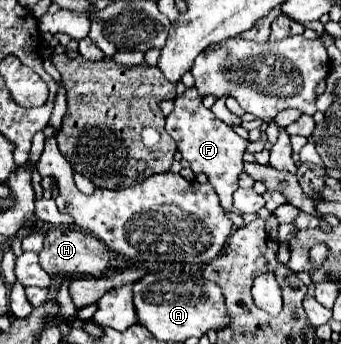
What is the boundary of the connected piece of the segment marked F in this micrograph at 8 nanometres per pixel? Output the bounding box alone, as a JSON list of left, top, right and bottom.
[166,88,244,215]

